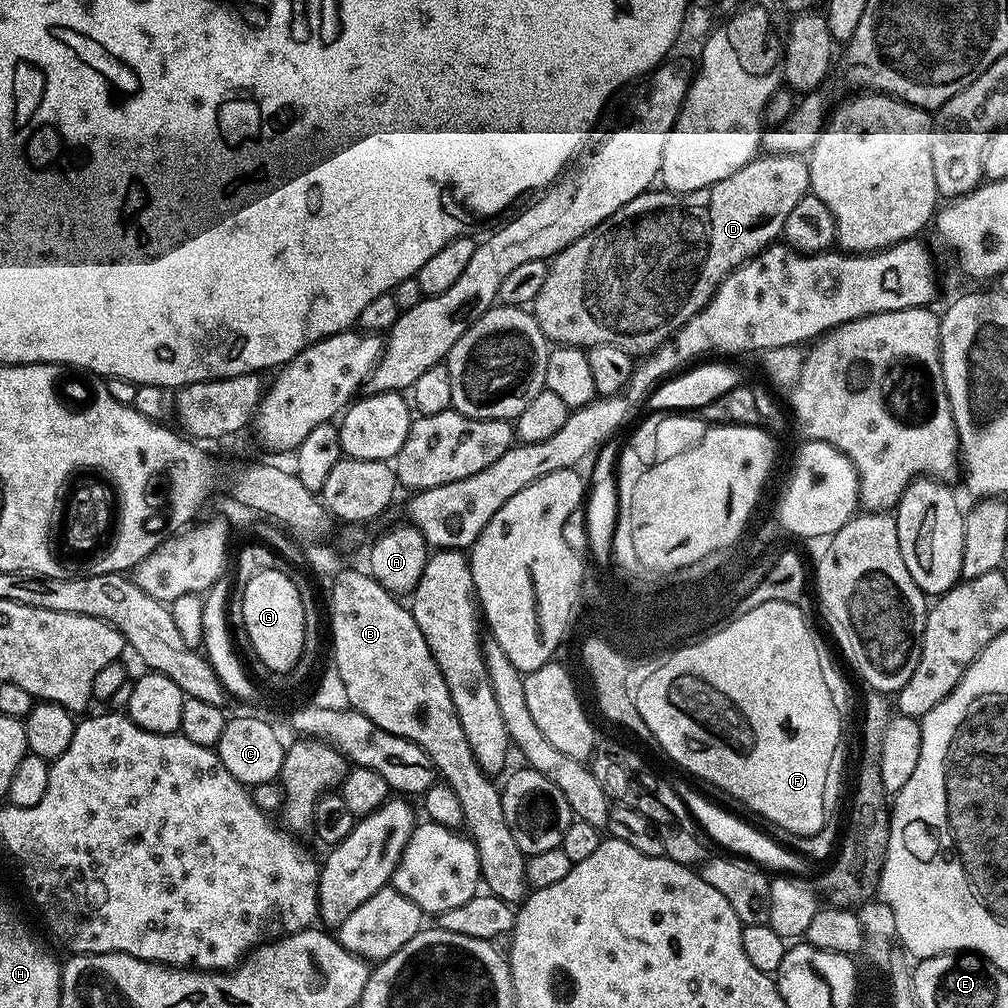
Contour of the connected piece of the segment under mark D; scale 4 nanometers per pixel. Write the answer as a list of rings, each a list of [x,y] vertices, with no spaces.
[[[787,152],[786,154],[760,154],[742,170],[734,170],[730,178],[722,178],[722,182],[714,182],[702,190],[693,192],[669,192],[667,190],[649,190],[642,193],[634,202],[626,202],[622,210],[610,214],[598,226],[594,226],[582,238],[578,238],[570,246],[566,246],[551,257],[546,282],[542,282],[542,290],[538,290],[536,299],[530,305],[530,311],[535,316],[538,326],[542,326],[542,334],[553,345],[569,344],[575,348],[589,349],[599,344],[618,346],[626,350],[634,358],[643,358],[665,344],[694,314],[698,314],[708,304],[720,285],[732,269],[739,264],[745,264],[752,256],[756,256],[763,248],[777,243],[781,239],[786,218],[790,218],[790,210],[798,206],[802,197],[809,195],[808,162],[803,155]]]

